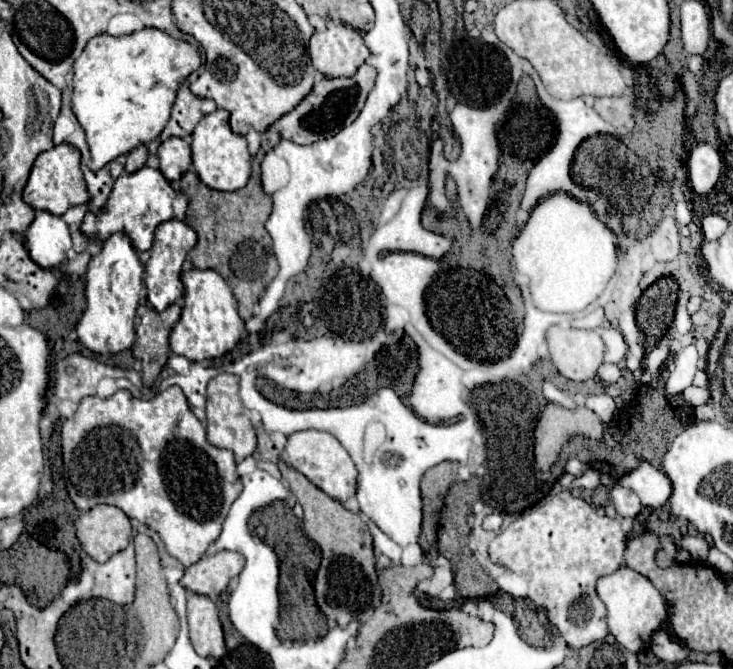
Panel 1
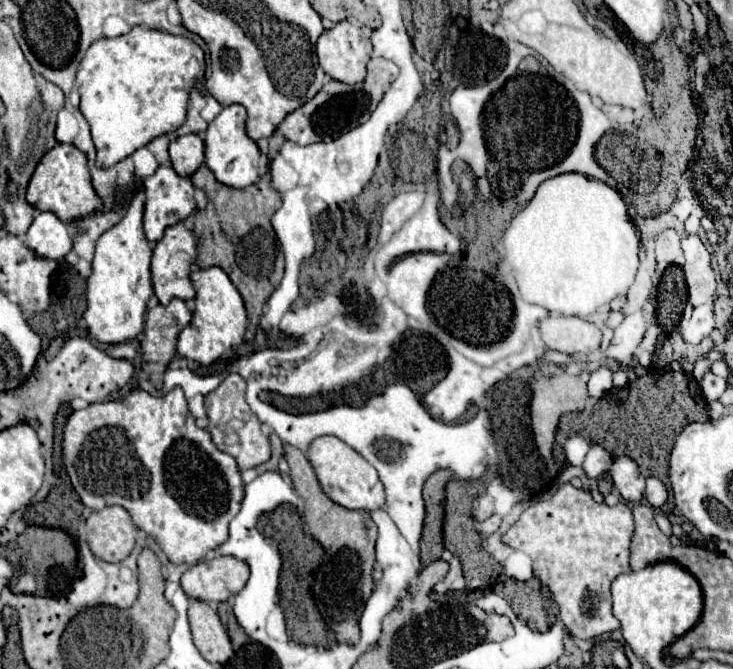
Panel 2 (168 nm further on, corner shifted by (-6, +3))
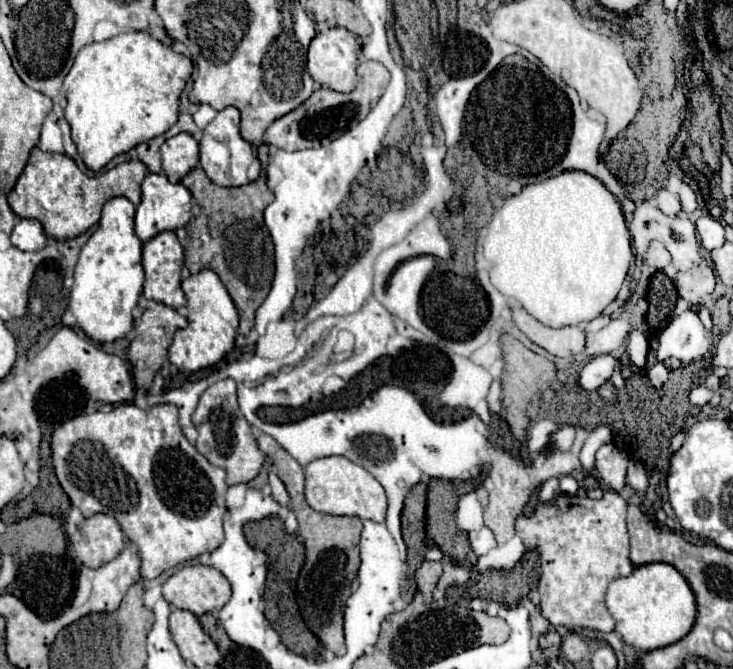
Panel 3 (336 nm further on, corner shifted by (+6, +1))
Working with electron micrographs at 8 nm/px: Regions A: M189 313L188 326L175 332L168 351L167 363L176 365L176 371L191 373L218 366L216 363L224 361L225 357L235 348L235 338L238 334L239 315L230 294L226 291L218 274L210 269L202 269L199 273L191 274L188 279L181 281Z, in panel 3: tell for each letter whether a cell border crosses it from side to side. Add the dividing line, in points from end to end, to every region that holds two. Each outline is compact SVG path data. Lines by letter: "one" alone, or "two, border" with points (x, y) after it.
A: one

